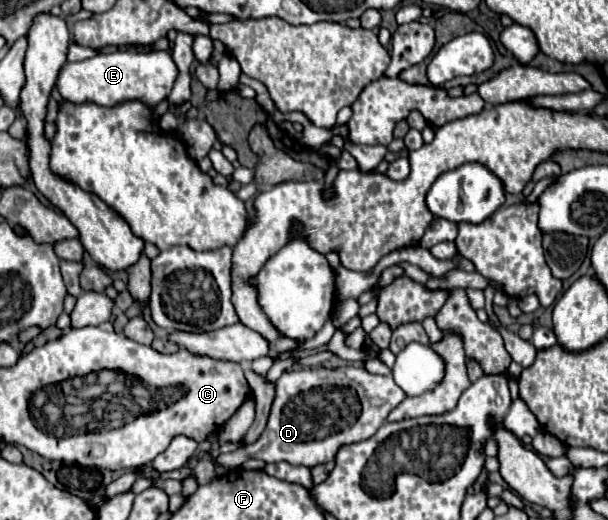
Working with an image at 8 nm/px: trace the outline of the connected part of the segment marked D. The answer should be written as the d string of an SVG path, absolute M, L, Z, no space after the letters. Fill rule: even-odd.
M338 367L338 369L310 369L310 371L286 371L276 381L276 399L272 403L270 419L264 433L256 443L246 445L232 453L222 453L220 463L228 469L240 467L246 459L260 459L264 463L286 461L290 465L316 467L336 459L336 453L342 445L358 443L372 437L378 427L386 421L390 411L402 403L408 395L394 383L392 375L372 375L366 369L358 367Z

